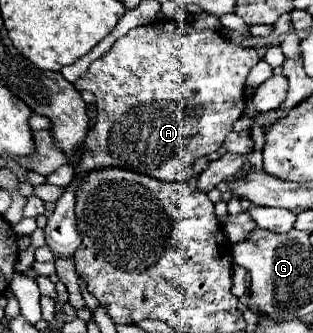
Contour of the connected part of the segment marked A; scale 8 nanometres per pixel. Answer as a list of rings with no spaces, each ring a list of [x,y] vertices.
[[[176,20],[132,28],[126,36],[118,38],[102,58],[94,60],[88,72],[74,82],[74,88],[94,92],[98,118],[84,138],[82,160],[76,168],[78,172],[74,180],[64,188],[64,194],[56,202],[56,208],[44,228],[46,244],[54,250],[54,254],[72,256],[82,240],[76,228],[74,198],[84,172],[124,168],[168,182],[186,182],[188,178],[192,178],[194,160],[218,150],[226,134],[232,130],[232,124],[244,114],[244,80],[258,60],[260,58],[254,48],[236,46],[214,30],[196,30],[190,22]]]

